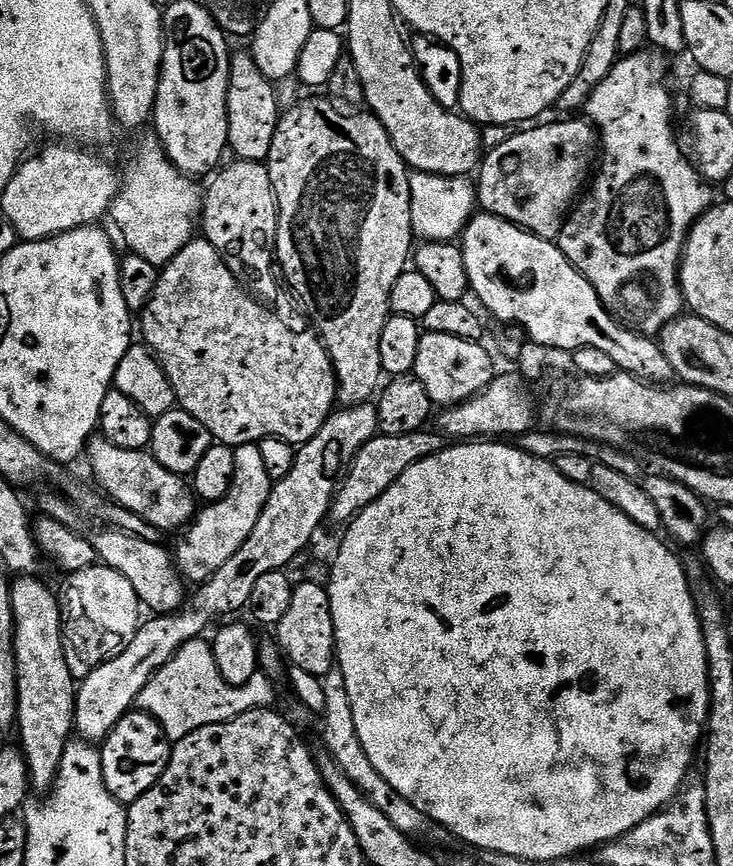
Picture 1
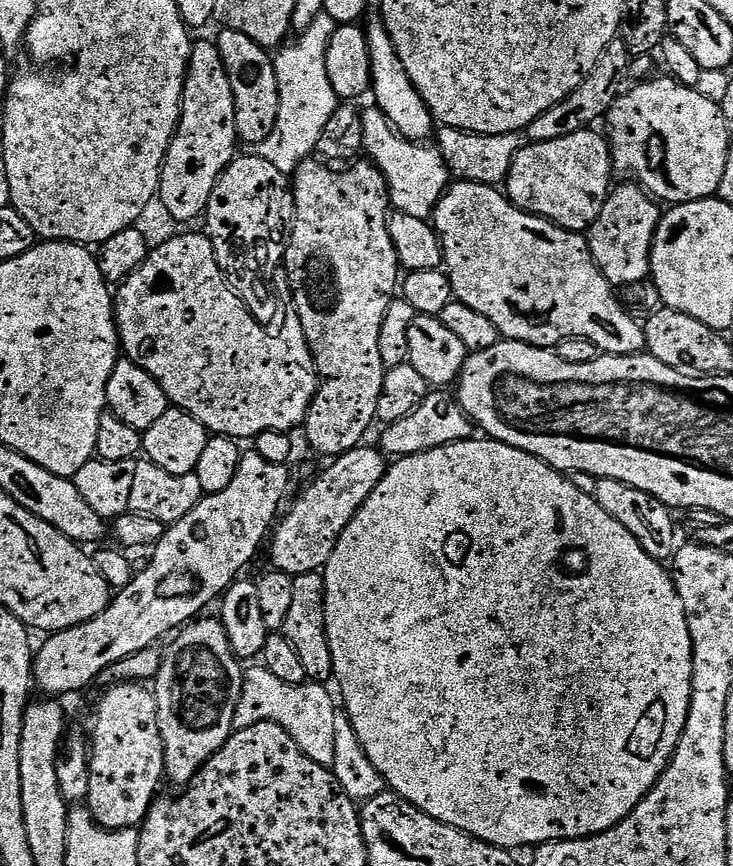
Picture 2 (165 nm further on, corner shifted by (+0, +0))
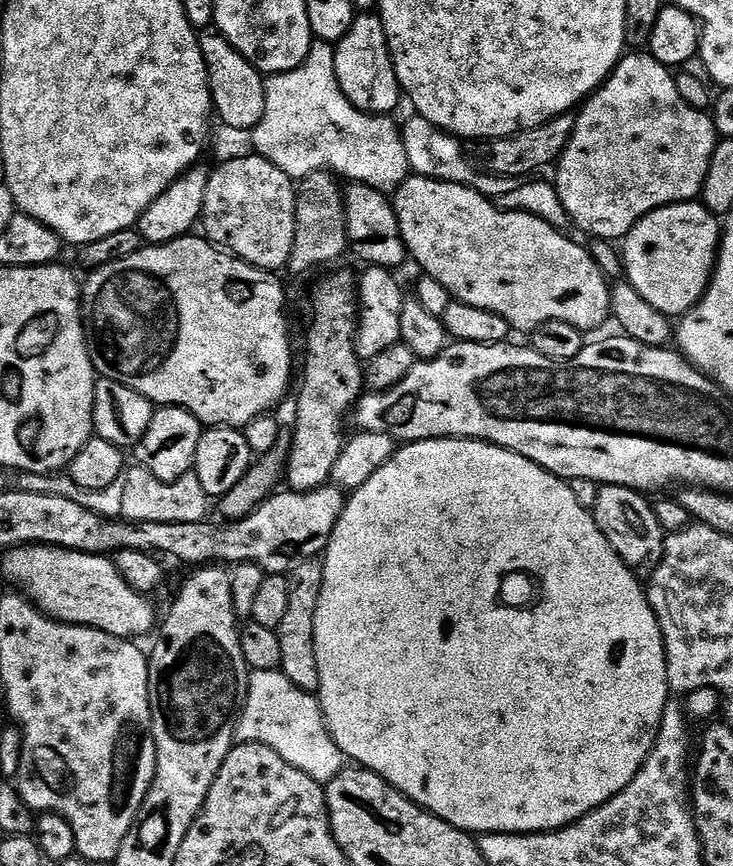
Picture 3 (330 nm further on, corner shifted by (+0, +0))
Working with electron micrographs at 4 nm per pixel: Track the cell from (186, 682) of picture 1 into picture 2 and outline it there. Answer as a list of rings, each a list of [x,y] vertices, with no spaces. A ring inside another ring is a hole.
[[[263,666],[247,669],[232,723],[236,728],[245,728],[258,722],[274,722],[282,726],[282,730],[286,730],[290,738],[294,738],[297,746],[311,760],[331,769],[334,760],[334,718],[338,713],[338,704],[334,696],[332,701],[331,694],[324,687],[320,682],[282,682]]]

